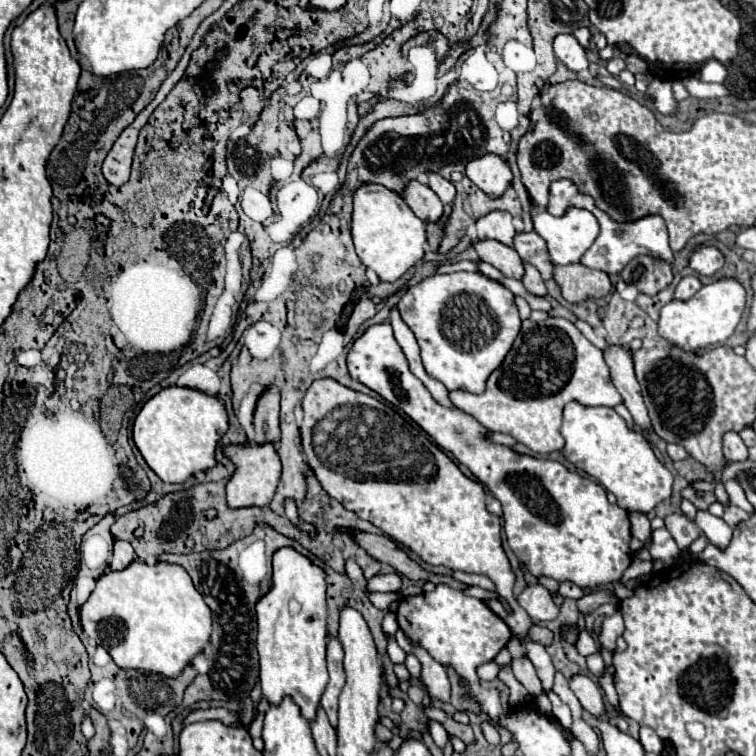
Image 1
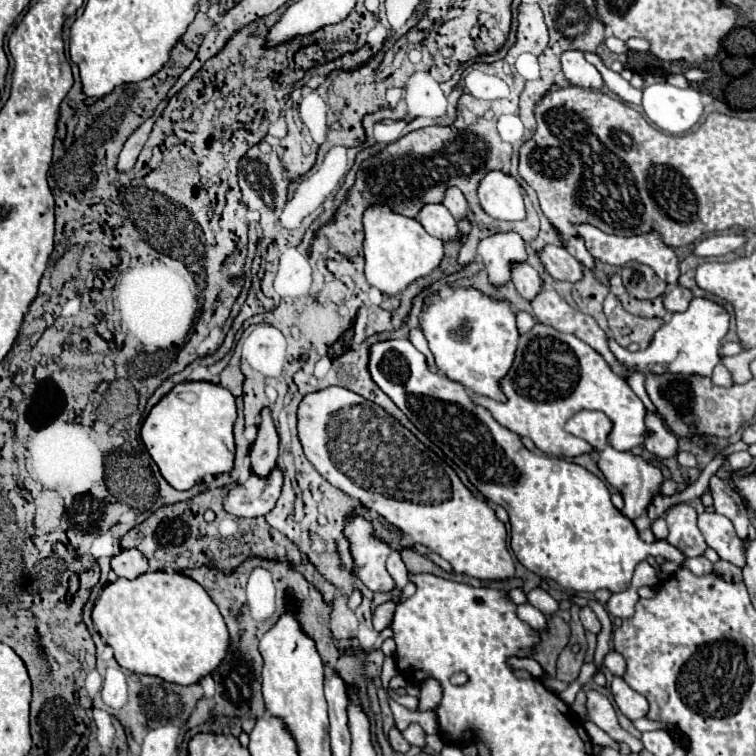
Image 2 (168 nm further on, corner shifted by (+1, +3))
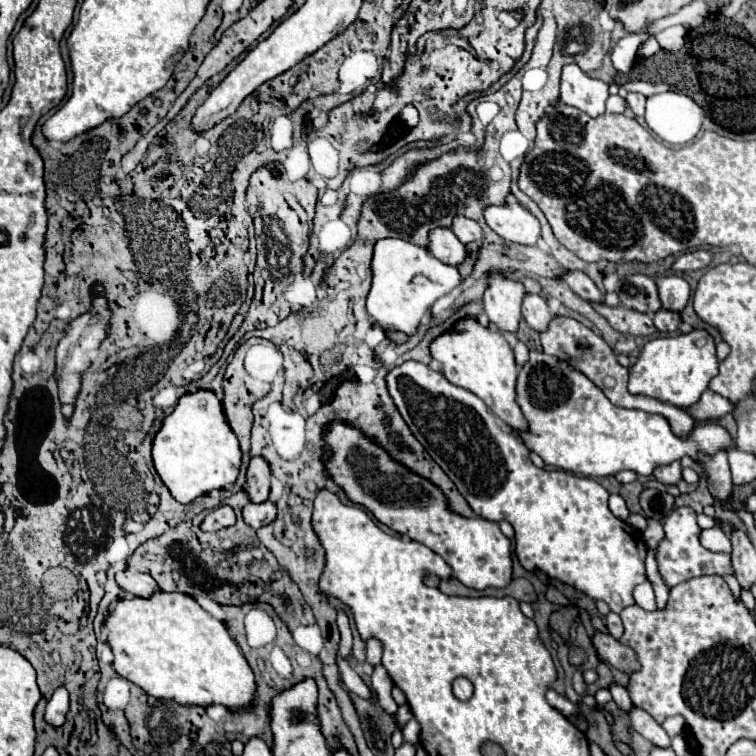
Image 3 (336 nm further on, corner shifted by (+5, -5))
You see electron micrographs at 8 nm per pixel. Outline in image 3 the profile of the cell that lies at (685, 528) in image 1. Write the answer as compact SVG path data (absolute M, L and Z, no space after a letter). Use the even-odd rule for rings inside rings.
M678 508L674 510L666 520L664 520L664 530L666 536L656 548L656 560L658 560L658 572L668 588L674 588L680 582L686 582L696 576L704 574L716 574L716 576L726 576L734 574L730 554L726 552L710 552L700 544L700 532L702 528L696 524L696 512L692 508Z

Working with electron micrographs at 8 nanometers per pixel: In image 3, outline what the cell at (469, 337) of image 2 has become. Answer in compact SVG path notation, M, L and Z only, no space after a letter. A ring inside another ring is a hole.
M474 318L460 320L454 326L454 332L448 332L440 338L436 338L430 346L432 358L444 364L444 376L470 392L474 392L478 398L484 400L484 404L512 430L526 432L528 422L516 404L516 376L518 366L514 362L514 352L508 346L508 340L498 330L492 330L492 326L484 328Z

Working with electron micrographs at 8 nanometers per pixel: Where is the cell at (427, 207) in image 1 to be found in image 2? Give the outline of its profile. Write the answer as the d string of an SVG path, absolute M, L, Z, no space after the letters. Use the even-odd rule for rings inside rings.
M424 204L418 212L418 222L424 230L440 240L458 240L458 228L454 216L444 204Z

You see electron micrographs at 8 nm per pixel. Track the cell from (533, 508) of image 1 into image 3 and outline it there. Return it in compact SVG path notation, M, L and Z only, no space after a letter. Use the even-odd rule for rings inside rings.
M404 362L396 366L386 378L388 390L410 426L412 434L434 458L434 462L456 484L476 516L492 522L506 520L516 530L516 556L526 570L540 568L550 578L574 586L582 594L604 600L612 612L622 612L634 604L634 586L646 580L644 558L646 544L638 530L616 518L608 508L608 492L594 478L574 476L562 470L546 472L536 468L530 460L530 450L518 442L504 422L490 412L490 408L472 392L450 384L440 372L430 370L420 362Z

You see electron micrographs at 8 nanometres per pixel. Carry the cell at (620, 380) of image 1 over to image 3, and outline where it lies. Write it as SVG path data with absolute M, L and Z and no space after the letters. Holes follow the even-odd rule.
M672 462L672 466L660 466L660 470L656 470L654 478L662 484L678 484L682 480L680 462Z

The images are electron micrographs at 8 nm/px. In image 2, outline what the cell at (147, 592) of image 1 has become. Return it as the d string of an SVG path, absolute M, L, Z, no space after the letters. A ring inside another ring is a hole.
M144 572L134 580L118 578L102 588L94 610L92 622L102 640L112 646L116 662L136 674L158 676L166 682L194 684L202 676L212 674L228 650L228 630L206 590L186 574L180 572Z

